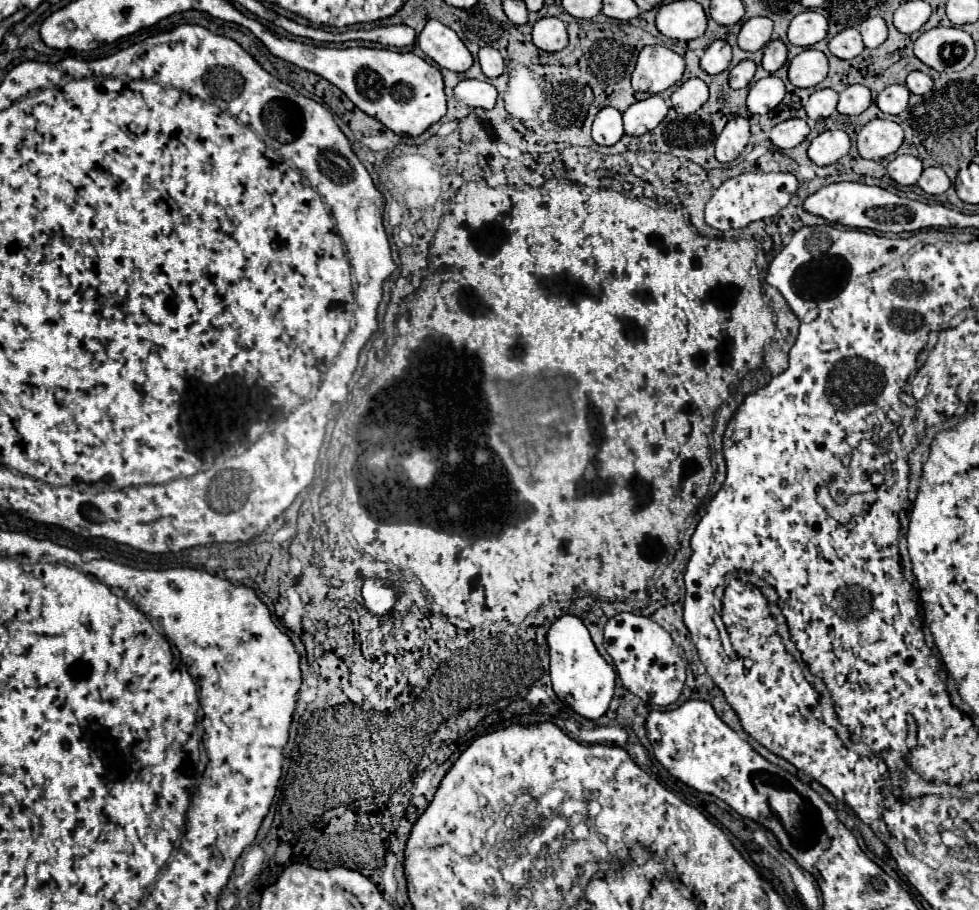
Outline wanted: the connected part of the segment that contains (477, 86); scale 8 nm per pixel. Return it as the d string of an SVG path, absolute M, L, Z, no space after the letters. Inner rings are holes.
M462 80L454 88L456 100L470 108L484 108L490 110L496 104L496 88L486 80Z

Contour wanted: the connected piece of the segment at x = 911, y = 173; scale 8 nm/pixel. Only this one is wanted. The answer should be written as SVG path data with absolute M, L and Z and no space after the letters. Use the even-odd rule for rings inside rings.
M896 156L894 160L888 162L886 170L894 182L902 186L910 186L916 184L922 174L922 160L916 156Z

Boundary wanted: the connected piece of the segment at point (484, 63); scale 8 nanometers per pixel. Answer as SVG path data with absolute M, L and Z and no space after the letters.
M482 48L478 52L478 60L480 60L480 66L482 66L482 72L488 76L488 78L496 78L504 72L504 58L502 54L496 50L496 48Z

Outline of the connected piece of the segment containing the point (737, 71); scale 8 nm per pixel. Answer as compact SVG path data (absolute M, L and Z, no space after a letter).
M742 60L730 70L730 86L732 88L744 88L750 84L752 76L756 72L756 64L752 60Z

